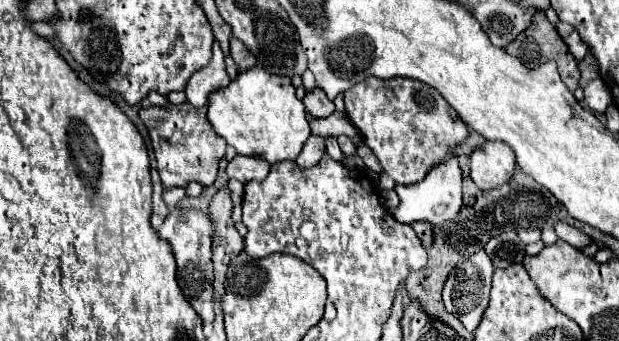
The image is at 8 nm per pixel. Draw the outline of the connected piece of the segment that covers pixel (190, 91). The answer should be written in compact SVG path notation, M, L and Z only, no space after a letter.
M214 40L211 65L207 65L207 69L199 69L197 73L193 73L187 81L187 87L185 87L187 103L193 107L205 107L207 93L211 93L211 89L219 89L219 87L227 85L227 81L229 81L229 77L225 73L223 51L221 51L219 42Z

